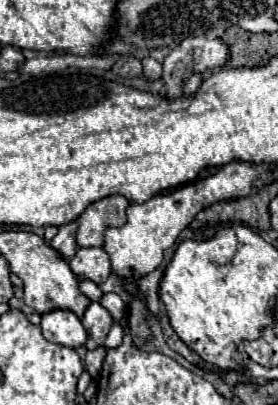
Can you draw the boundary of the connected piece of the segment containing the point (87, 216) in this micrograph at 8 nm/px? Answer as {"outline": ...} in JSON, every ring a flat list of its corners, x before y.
{"outline":[[106,196,92,202,78,218,76,244,80,248,102,246,102,234,106,226,122,226,126,222,126,206,130,202,122,196]]}

